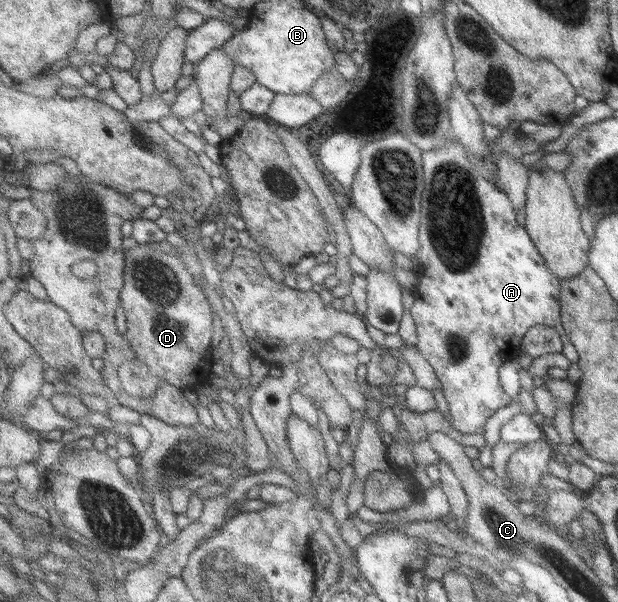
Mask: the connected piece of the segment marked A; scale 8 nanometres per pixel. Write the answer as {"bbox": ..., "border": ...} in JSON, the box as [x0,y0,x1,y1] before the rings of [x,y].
{"bbox":[411,140,580,436],"border":[[[447,140],[443,147],[434,149],[430,153],[424,153],[424,171],[426,171],[426,189],[424,189],[424,209],[422,209],[422,223],[424,227],[420,227],[419,240],[422,244],[417,253],[418,263],[422,265],[424,270],[420,277],[416,292],[418,292],[418,299],[415,300],[411,310],[411,314],[415,319],[418,332],[418,343],[415,345],[421,354],[428,359],[428,361],[435,367],[435,372],[441,381],[441,388],[445,393],[449,405],[449,422],[454,426],[454,430],[458,430],[462,436],[469,434],[484,434],[484,425],[486,421],[502,407],[506,407],[512,403],[512,396],[508,395],[502,387],[500,381],[499,371],[506,361],[510,361],[510,353],[512,351],[520,351],[521,341],[528,333],[528,330],[535,325],[545,325],[546,327],[553,327],[561,335],[564,342],[565,349],[561,356],[566,356],[570,363],[579,363],[580,354],[572,340],[568,337],[563,321],[561,318],[561,293],[560,293],[560,279],[550,271],[547,261],[541,254],[539,248],[536,247],[531,235],[527,232],[525,227],[522,227],[516,221],[516,209],[512,204],[506,192],[502,192],[493,181],[487,179],[487,176],[482,176],[476,165],[472,164],[468,153],[465,151],[463,145],[455,140]]]}

